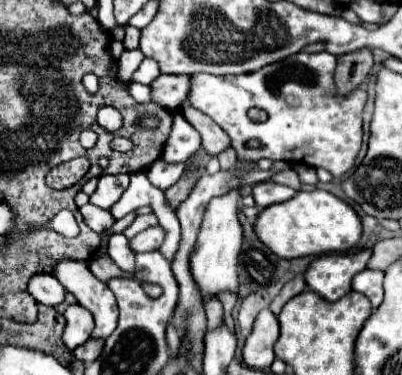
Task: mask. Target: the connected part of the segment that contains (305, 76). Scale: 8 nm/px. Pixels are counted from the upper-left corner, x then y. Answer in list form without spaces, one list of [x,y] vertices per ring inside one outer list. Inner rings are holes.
[[[317,52],[317,54],[293,54],[285,58],[283,62],[269,64],[253,74],[241,74],[241,76],[209,76],[209,74],[195,74],[191,80],[191,94],[189,102],[193,108],[205,112],[211,116],[231,138],[233,150],[237,152],[239,160],[285,160],[285,162],[299,162],[309,164],[313,168],[325,168],[335,178],[347,174],[351,166],[355,164],[355,158],[361,150],[361,112],[365,106],[367,92],[365,90],[353,90],[347,96],[337,96],[335,86],[335,56],[329,52]],[[249,108],[261,108],[269,114],[269,124],[257,124],[247,116]],[[251,138],[259,138],[261,148],[249,150],[245,144]]]

